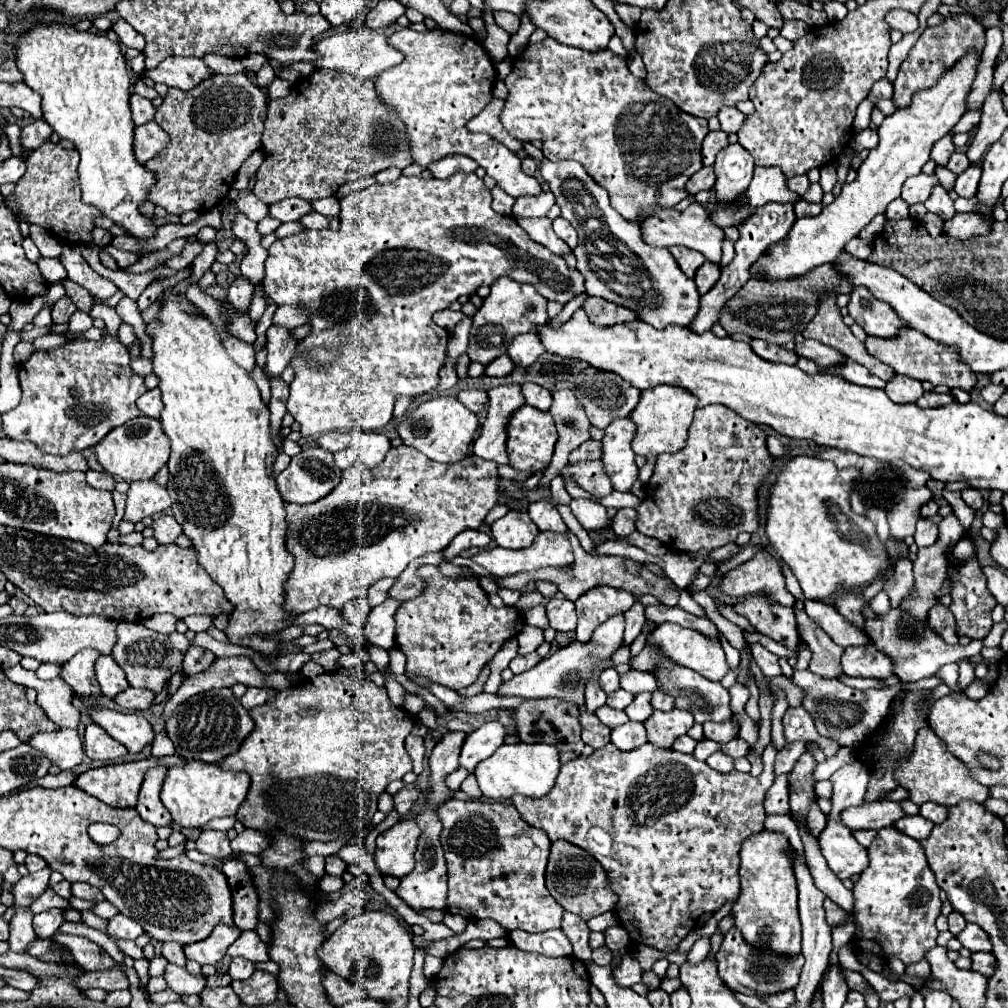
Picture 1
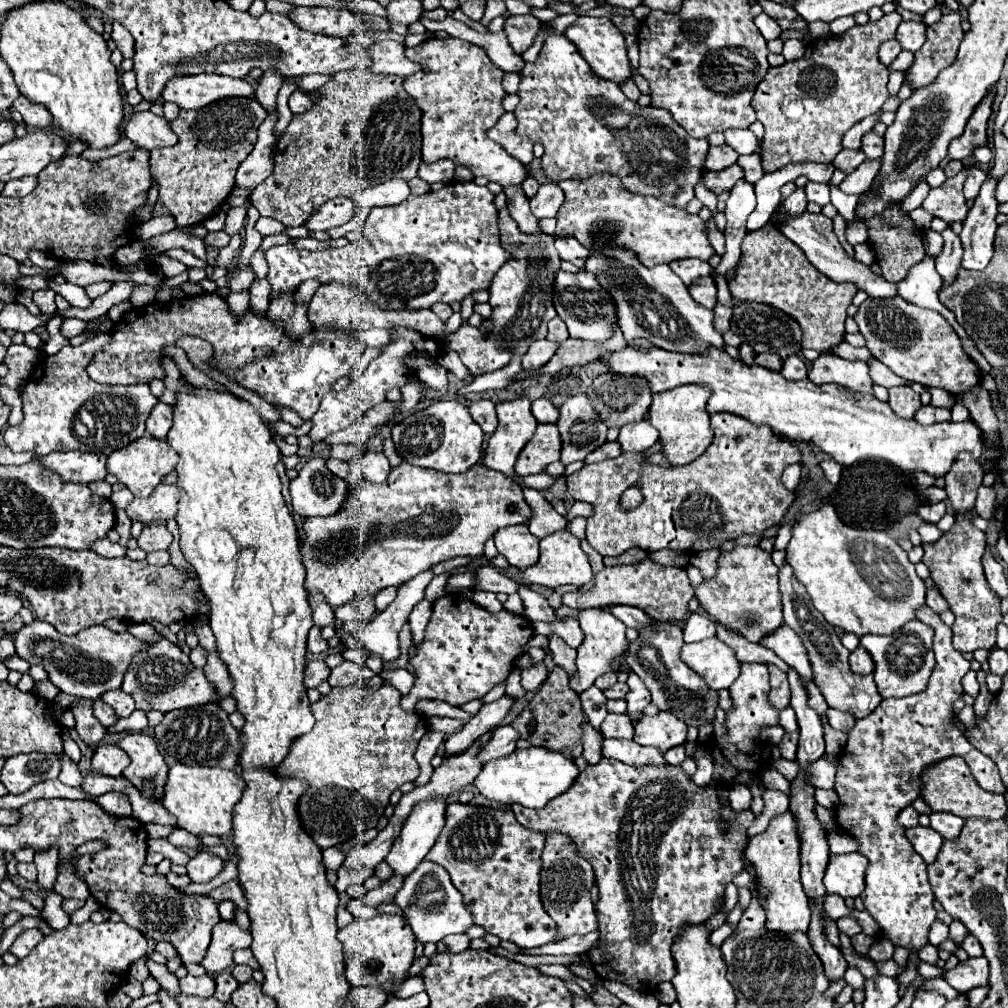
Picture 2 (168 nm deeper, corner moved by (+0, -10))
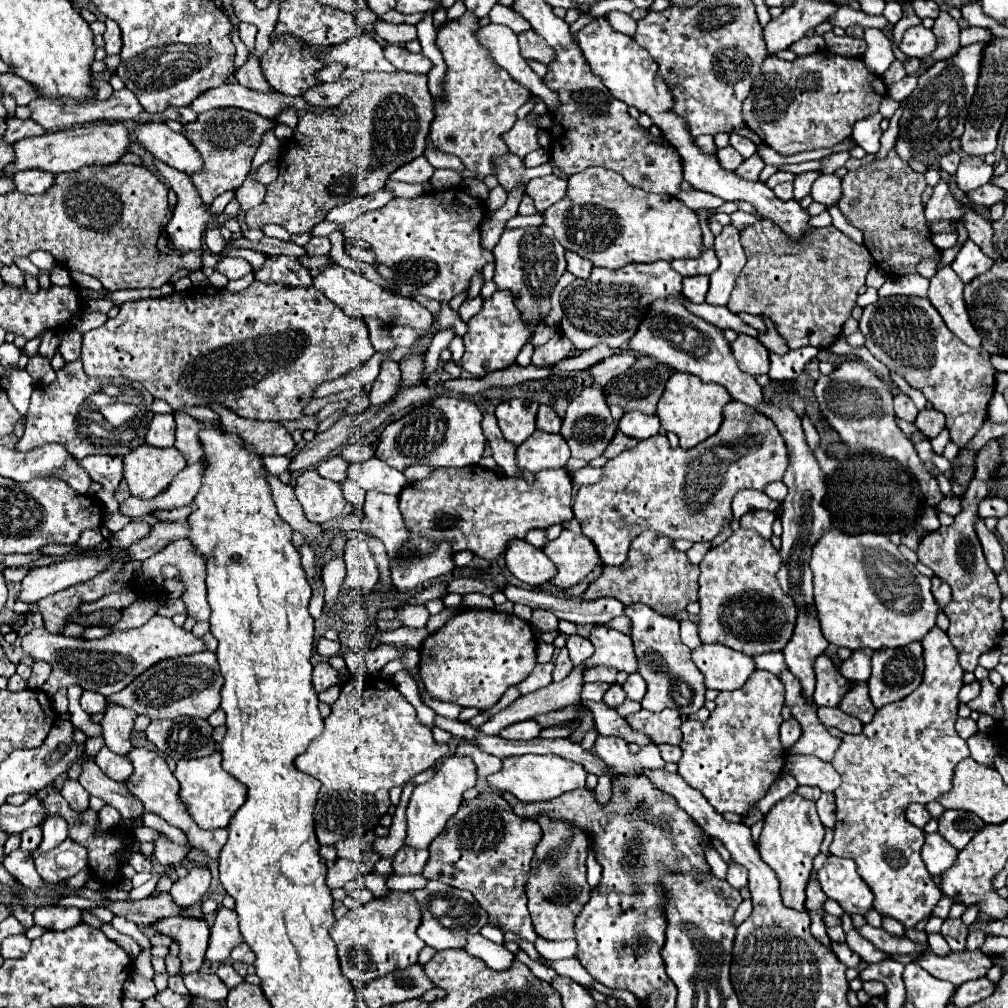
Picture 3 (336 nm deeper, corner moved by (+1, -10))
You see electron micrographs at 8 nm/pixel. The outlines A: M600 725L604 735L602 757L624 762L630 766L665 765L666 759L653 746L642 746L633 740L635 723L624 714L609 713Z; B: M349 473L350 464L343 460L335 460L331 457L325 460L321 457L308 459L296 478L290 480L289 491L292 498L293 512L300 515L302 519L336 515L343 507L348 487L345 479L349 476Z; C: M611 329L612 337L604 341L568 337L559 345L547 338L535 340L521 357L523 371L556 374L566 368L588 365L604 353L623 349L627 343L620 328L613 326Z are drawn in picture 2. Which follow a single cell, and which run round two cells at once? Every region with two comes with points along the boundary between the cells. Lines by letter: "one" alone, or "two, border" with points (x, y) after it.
A: two, border (604, 739), (618, 738), (632, 739)
B: two, border (326, 459), (325, 465), (327, 469), (344, 479)
C: two, border (558, 344), (549, 359), (536, 371)

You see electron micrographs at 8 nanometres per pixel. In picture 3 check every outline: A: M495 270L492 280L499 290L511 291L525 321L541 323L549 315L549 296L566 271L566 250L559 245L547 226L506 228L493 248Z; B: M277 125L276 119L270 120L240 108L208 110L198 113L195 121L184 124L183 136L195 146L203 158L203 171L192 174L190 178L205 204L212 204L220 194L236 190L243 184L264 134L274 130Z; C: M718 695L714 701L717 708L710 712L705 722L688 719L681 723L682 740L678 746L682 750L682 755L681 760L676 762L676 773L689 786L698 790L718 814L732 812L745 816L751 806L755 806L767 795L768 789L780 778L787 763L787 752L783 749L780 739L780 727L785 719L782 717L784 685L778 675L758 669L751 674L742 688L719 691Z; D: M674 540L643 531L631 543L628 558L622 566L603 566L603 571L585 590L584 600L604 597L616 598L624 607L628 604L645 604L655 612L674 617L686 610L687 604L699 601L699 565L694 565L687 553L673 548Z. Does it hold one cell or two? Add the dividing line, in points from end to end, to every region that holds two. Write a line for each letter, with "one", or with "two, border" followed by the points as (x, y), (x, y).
A: one
B: one
C: one
D: one

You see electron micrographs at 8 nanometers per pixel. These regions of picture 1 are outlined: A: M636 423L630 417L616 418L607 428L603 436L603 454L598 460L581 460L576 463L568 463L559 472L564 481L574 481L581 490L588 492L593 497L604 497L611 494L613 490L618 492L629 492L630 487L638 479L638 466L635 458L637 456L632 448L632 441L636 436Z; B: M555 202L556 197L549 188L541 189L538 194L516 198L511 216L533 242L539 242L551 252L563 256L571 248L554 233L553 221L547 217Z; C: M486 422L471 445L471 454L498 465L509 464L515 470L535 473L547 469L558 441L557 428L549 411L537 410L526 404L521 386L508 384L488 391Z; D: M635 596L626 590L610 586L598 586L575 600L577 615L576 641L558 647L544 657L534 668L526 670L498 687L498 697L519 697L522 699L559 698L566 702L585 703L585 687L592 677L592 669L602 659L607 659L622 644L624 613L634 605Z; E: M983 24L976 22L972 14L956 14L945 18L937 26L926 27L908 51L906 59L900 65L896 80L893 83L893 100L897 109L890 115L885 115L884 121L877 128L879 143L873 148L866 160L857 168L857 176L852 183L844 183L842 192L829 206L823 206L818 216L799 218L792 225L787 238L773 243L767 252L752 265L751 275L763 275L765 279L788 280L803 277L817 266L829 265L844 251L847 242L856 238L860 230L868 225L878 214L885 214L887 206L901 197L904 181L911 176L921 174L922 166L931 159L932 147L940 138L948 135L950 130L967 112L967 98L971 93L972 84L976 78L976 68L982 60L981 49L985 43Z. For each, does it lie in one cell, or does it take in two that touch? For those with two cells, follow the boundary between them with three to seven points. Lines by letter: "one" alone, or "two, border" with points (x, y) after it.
A: two, border (601, 459), (607, 474), (613, 489)
B: two, border (546, 217), (522, 216), (514, 218)
C: two, border (526, 404), (522, 405), (507, 423), (505, 446), (509, 463)
D: two, border (622, 615), (616, 614), (609, 617), (593, 632), (591, 638), (586, 642), (576, 641)
E: two, border (980, 49), (971, 48), (934, 83), (918, 89), (907, 105), (897, 108)

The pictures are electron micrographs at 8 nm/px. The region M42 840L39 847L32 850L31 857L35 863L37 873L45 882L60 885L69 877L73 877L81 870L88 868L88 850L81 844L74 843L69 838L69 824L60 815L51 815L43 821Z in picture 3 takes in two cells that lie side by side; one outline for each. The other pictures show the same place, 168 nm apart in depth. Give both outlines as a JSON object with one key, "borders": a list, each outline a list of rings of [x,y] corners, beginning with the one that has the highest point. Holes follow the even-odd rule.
{"borders":[[[[51,815],[43,821],[42,840],[39,844],[41,852],[50,852],[62,844],[69,836],[69,824],[60,815]]],[[[69,837],[50,852],[41,852],[38,847],[30,853],[39,876],[52,885],[60,885],[62,881],[88,868],[87,848],[74,843]]]]}

